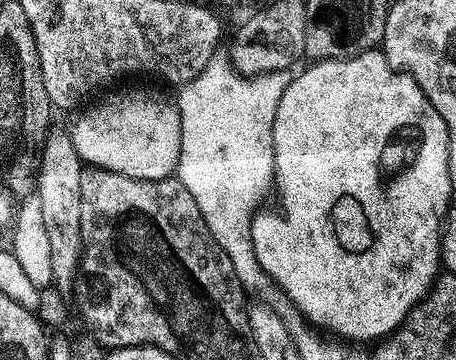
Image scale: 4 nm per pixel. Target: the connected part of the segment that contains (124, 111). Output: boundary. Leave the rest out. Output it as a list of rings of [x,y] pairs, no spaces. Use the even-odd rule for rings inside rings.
[[[120,93],[116,106],[105,113],[84,113],[76,121],[76,131],[71,134],[77,158],[89,166],[110,173],[135,177],[137,181],[163,182],[163,177],[172,177],[177,172],[180,157],[180,110],[171,101],[151,97],[148,93]]]

